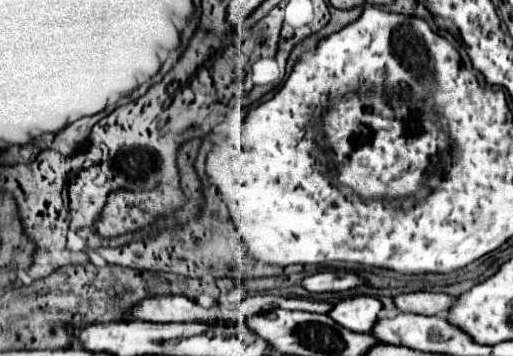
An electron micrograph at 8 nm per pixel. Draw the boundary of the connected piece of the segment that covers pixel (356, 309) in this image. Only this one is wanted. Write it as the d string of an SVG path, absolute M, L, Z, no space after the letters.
M352 297L340 301L328 315L342 327L358 331L358 333L368 333L376 325L378 313L382 311L382 303L376 297Z

